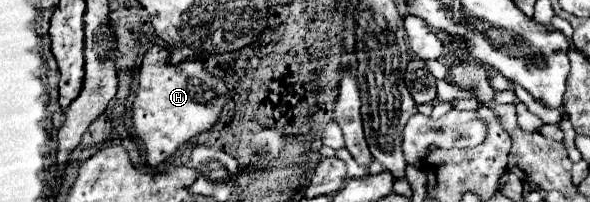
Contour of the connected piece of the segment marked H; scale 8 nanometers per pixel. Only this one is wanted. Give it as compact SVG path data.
M153 45L153 51L145 53L139 71L139 93L133 103L133 127L137 139L145 143L147 163L159 165L169 159L183 143L209 131L221 117L227 105L225 83L211 75L199 61L183 61L171 65L161 59L161 47Z

